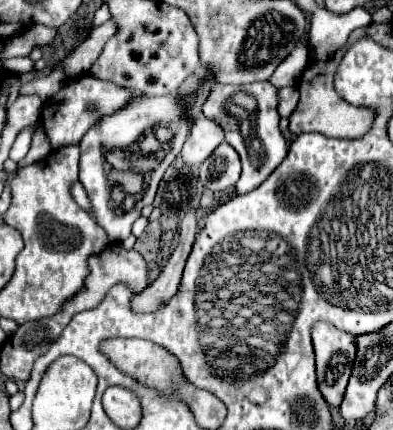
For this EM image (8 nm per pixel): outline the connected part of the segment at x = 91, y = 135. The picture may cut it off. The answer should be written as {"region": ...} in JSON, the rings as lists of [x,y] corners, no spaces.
{"region":[[[171,93],[171,95],[161,95],[161,97],[147,97],[147,95],[139,95],[139,97],[133,97],[123,109],[115,111],[113,115],[107,115],[103,119],[99,119],[95,125],[91,125],[91,129],[83,135],[81,139],[81,163],[79,163],[79,181],[83,183],[83,187],[87,189],[89,197],[91,197],[91,203],[93,203],[93,215],[97,219],[97,223],[107,231],[109,235],[109,241],[111,243],[121,243],[123,239],[127,239],[131,235],[131,225],[133,221],[141,215],[141,209],[145,205],[151,205],[153,203],[153,197],[157,193],[157,185],[165,173],[165,169],[171,165],[171,161],[175,159],[175,155],[179,153],[179,145],[173,145],[171,153],[167,153],[167,157],[161,161],[161,165],[153,171],[151,175],[151,185],[145,189],[143,193],[143,199],[139,203],[135,203],[135,207],[131,211],[115,211],[111,207],[111,187],[107,183],[107,177],[105,177],[105,171],[103,171],[103,159],[105,159],[105,151],[107,147],[127,147],[131,145],[133,141],[137,141],[137,137],[141,137],[145,131],[149,129],[155,129],[157,125],[175,125],[177,127],[177,119],[179,115],[187,117],[185,113],[185,105],[179,103],[181,99]]]}

